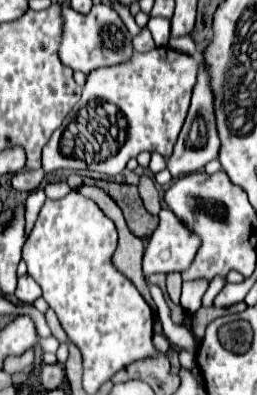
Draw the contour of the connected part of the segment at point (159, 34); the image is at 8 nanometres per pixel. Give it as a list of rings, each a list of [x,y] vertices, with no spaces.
[[[150,17],[148,29],[150,29],[156,45],[164,45],[164,19],[162,17]]]

